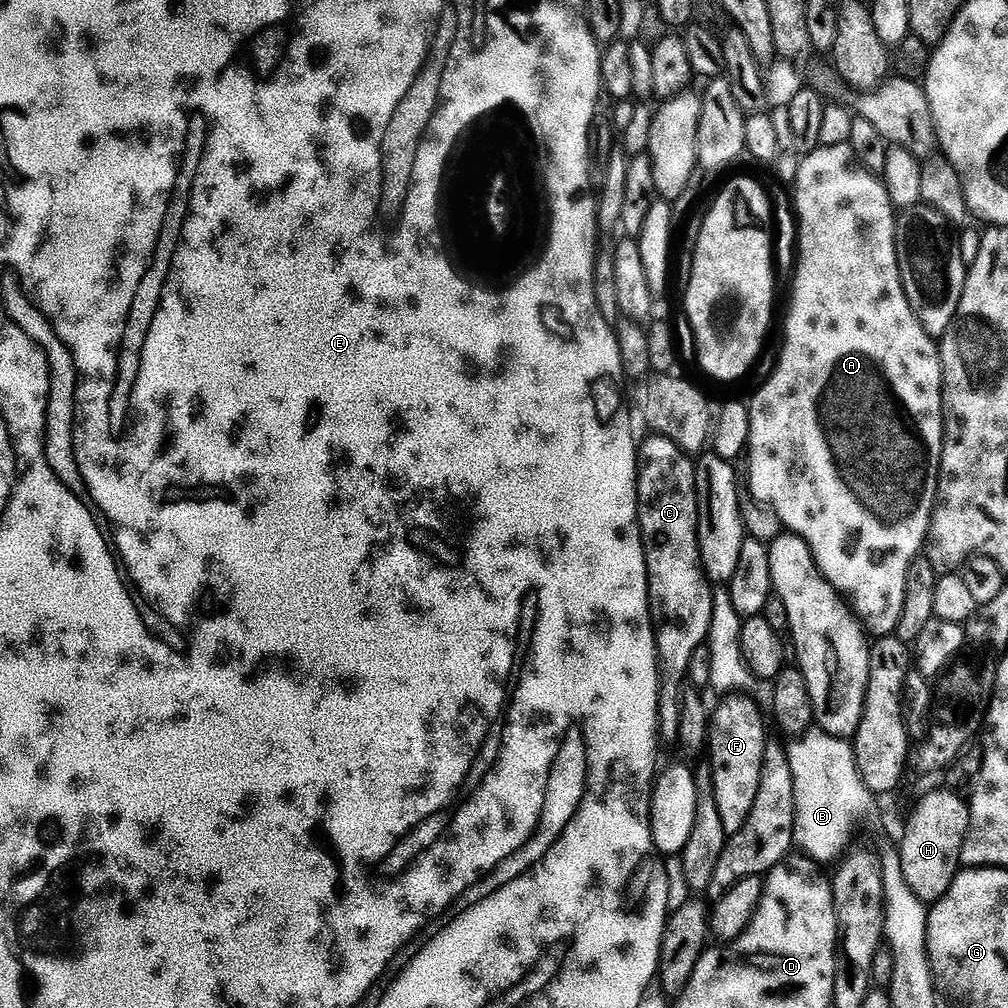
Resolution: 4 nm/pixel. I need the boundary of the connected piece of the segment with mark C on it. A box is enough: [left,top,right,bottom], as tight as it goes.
[636,434,714,652]

